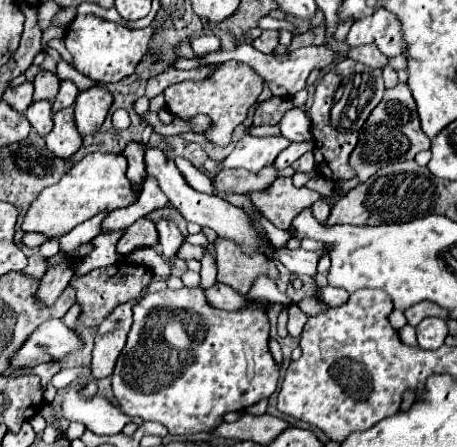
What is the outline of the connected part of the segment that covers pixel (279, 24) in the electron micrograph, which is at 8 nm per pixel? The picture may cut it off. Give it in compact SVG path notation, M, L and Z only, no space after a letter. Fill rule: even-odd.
M268 15L258 21L258 27L260 27L260 29L286 29L286 31L294 31L294 25L288 23L286 19L284 19L284 21L276 21L276 19L268 17Z

